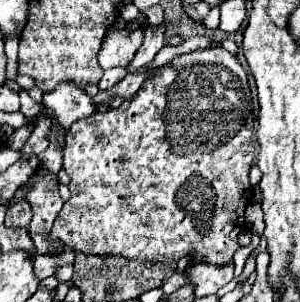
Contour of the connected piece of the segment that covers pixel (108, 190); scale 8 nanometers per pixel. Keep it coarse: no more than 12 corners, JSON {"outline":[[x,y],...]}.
{"outline":[[176,56],[72,124],[52,240],[224,266],[248,78]]}

